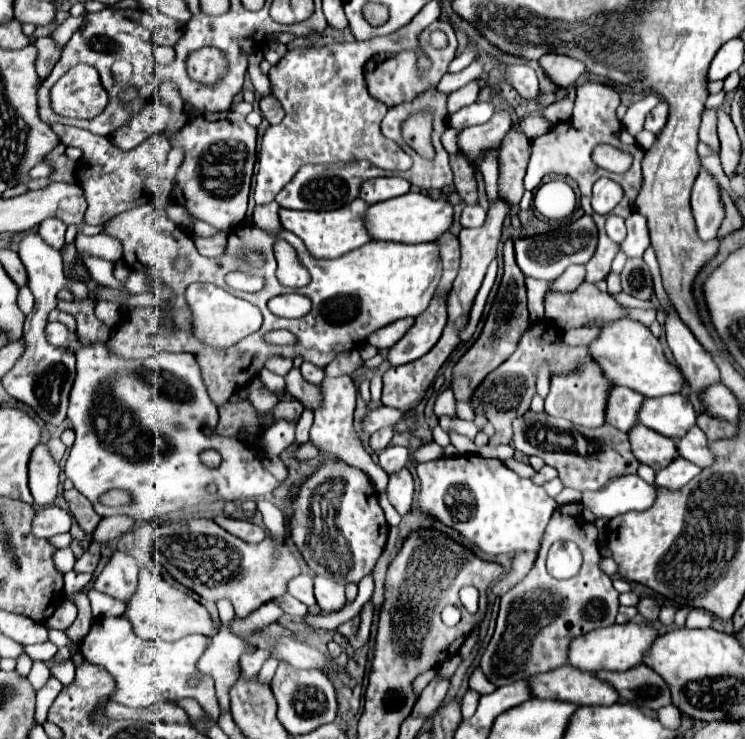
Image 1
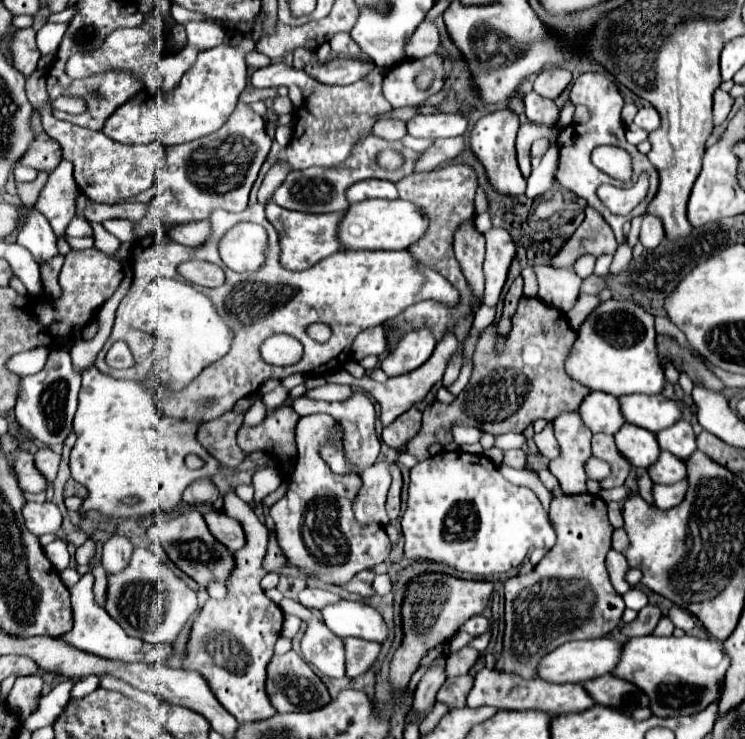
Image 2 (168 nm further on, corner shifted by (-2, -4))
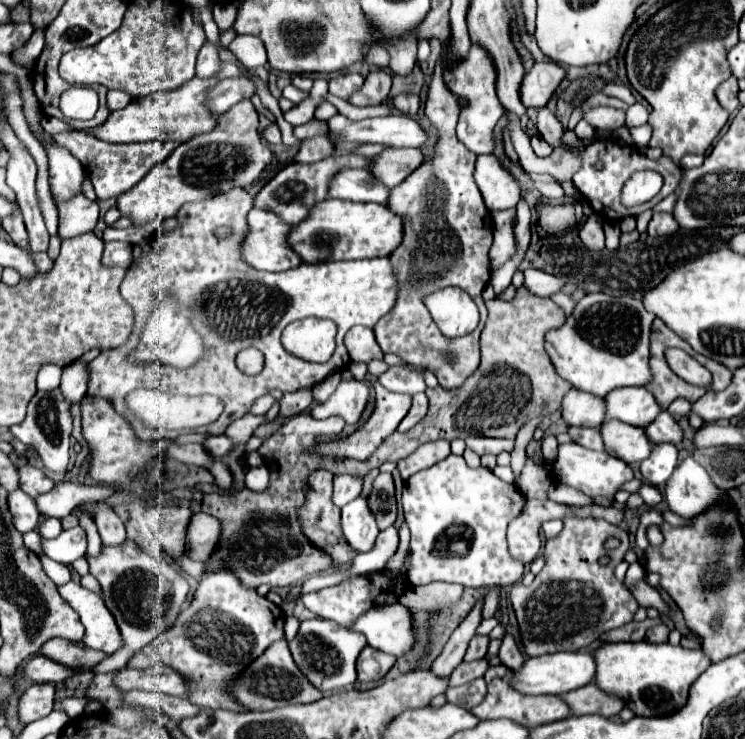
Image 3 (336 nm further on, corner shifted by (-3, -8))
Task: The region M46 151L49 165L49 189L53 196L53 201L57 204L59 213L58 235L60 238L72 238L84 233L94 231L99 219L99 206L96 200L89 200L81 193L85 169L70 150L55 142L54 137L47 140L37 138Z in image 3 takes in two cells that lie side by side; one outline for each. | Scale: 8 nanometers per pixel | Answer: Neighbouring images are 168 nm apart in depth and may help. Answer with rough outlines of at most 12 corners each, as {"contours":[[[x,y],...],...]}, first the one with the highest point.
{"contours":[[[37,138],[46,151],[56,204],[81,193],[85,169],[70,150]],[[83,193],[59,201],[58,235],[94,231],[96,200]]]}

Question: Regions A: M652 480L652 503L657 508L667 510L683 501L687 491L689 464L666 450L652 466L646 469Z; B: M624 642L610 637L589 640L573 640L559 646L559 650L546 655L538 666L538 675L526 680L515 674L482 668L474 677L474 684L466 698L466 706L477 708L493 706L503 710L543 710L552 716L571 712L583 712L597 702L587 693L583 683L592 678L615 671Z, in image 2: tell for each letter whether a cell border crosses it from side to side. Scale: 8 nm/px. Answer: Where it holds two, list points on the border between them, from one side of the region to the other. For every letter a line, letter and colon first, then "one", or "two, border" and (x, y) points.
A: two, border (685, 480), (681, 479), (670, 484), (653, 483)
B: two, border (537, 677), (561, 683), (581, 683)

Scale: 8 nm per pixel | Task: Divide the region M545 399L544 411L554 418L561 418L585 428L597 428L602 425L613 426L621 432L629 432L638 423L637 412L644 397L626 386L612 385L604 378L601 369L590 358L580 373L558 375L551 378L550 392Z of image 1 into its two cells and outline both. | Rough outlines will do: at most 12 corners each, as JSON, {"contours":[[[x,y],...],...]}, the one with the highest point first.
{"contours":[[[590,358],[551,378],[544,411],[585,428],[604,425],[612,383]],[[612,385],[604,425],[629,432],[644,397]]]}

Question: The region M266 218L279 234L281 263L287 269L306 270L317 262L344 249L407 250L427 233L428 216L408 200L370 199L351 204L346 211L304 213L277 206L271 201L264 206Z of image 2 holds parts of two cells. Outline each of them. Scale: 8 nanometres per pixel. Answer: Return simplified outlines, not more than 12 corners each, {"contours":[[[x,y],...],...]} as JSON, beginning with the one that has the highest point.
{"contours":[[[408,200],[351,204],[344,249],[407,250],[428,216]],[[264,208],[279,234],[281,263],[306,270],[344,250],[346,211]]]}

